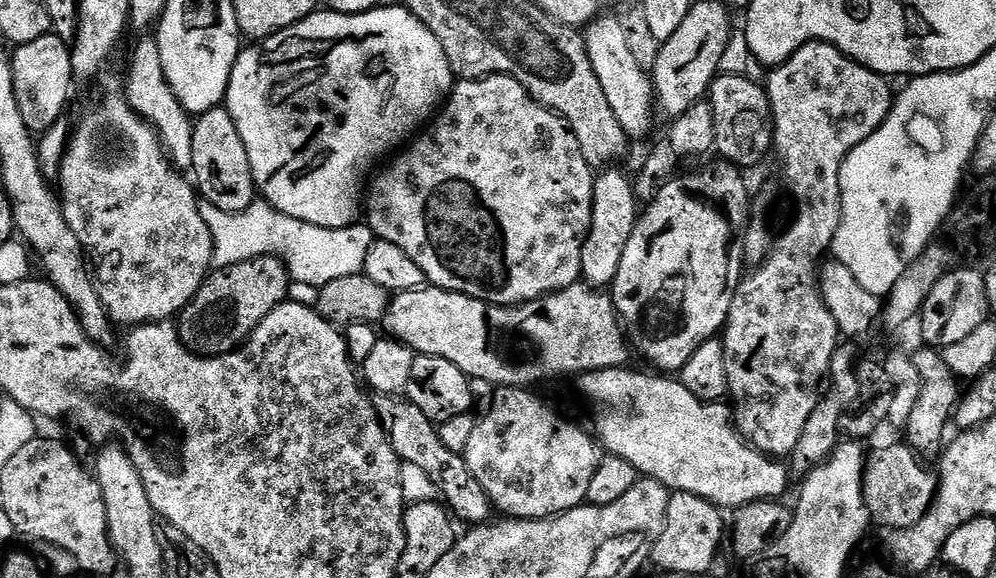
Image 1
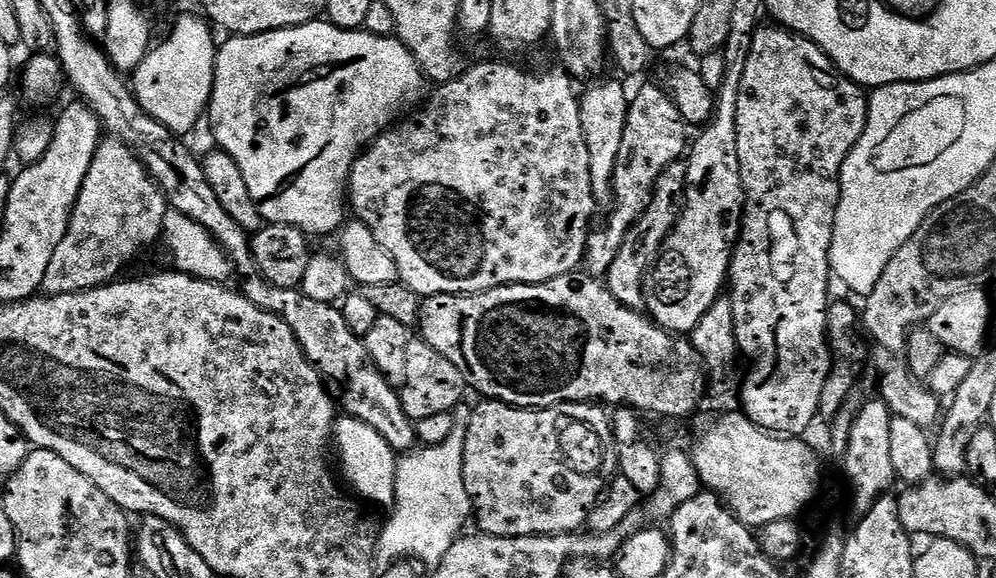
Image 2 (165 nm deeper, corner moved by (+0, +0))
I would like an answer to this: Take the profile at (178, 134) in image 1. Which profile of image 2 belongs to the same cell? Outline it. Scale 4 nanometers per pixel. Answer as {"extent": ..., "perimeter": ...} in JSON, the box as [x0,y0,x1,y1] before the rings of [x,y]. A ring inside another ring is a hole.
{"extent":[48,138,169,292],"perimeter":[[[119,138],[101,139],[66,234],[50,258],[48,280],[60,284],[60,292],[79,292],[115,281],[143,248],[161,239],[163,216],[169,209],[165,193],[139,155]]]}

